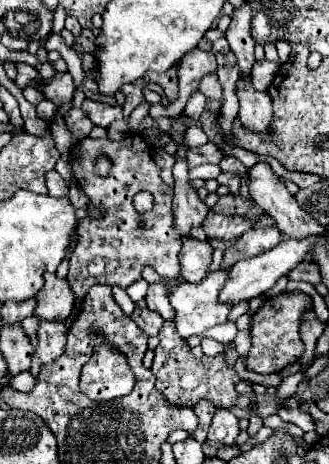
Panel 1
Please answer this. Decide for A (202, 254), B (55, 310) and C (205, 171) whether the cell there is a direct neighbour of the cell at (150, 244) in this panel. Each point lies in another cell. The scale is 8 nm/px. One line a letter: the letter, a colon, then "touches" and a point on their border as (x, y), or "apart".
A: touches (178, 257)
B: touches (71, 288)
C: apart

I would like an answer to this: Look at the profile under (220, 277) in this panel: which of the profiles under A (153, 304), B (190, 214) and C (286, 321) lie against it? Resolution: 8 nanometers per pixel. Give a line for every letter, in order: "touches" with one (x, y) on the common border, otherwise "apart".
A: touches (170, 304)
B: apart
C: apart

